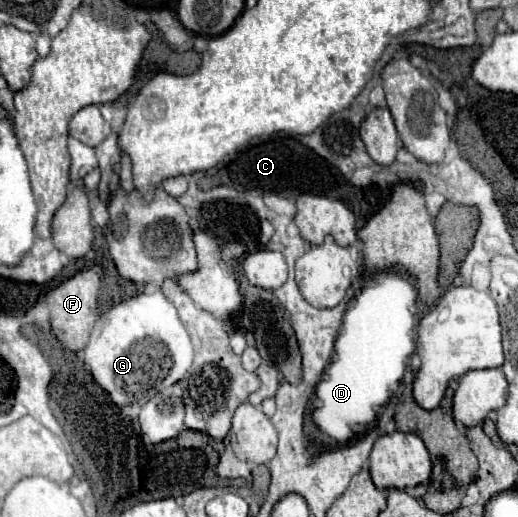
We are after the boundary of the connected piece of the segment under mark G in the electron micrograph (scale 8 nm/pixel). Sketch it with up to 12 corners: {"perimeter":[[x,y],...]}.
{"perimeter":[[163,292],[111,306],[85,366],[119,406],[147,404],[191,368]]}

